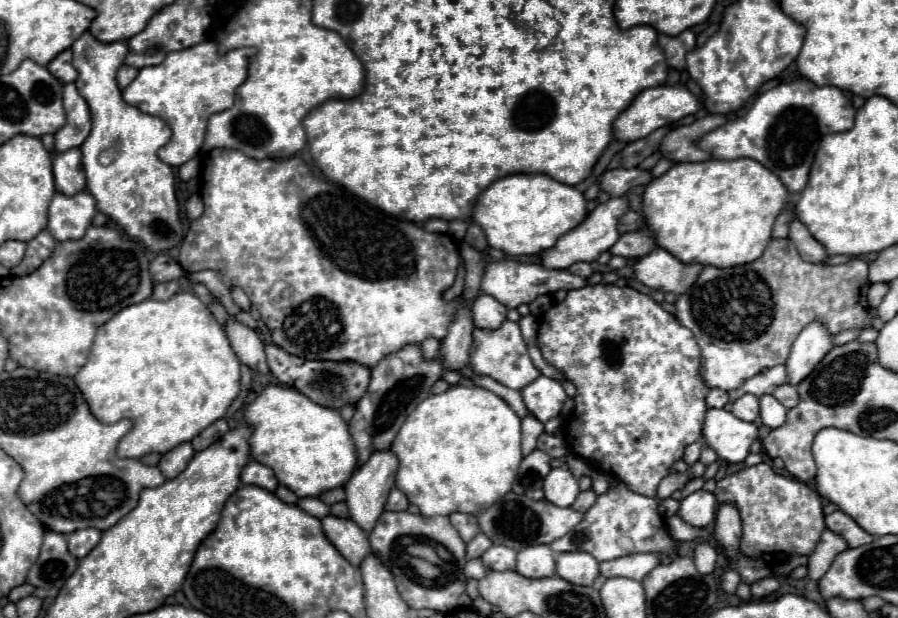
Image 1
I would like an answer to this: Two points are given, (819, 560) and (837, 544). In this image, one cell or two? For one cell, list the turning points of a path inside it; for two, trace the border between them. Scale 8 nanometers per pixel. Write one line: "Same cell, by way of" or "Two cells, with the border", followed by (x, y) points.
Same cell, by way of (827, 550)

